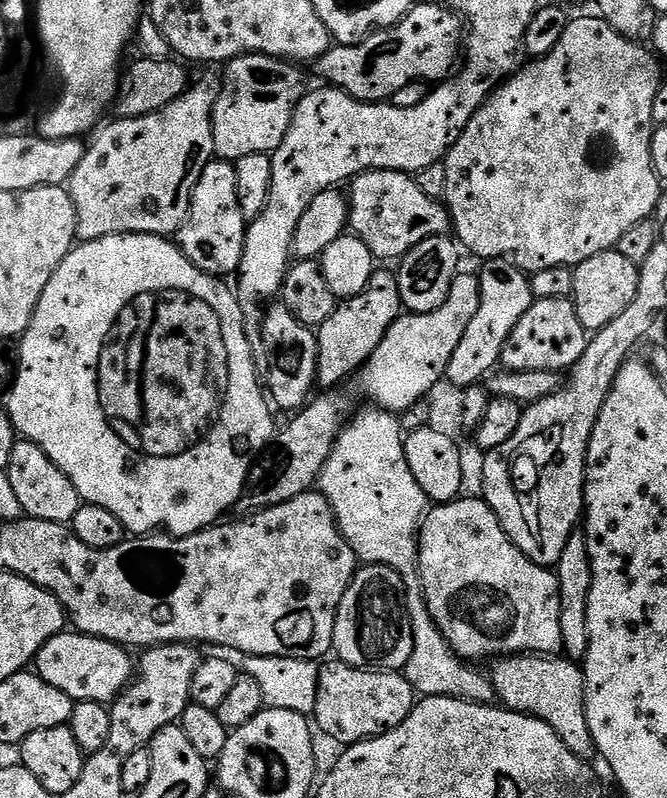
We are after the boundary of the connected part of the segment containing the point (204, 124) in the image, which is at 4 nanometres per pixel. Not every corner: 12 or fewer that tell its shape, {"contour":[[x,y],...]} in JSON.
{"contour":[[217,89],[113,119],[66,185],[81,241],[165,238],[214,159]]}

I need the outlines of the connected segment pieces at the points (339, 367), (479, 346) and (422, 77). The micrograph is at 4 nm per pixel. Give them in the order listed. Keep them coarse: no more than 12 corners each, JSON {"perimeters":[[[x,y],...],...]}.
{"perimeters":[[[373,271],[318,329],[316,383],[355,377],[402,315],[397,273]],[[510,260],[479,267],[478,314],[446,377],[479,385],[534,302],[529,273]],[[416,2],[393,28],[315,60],[325,85],[388,102],[443,81],[460,17]]]}

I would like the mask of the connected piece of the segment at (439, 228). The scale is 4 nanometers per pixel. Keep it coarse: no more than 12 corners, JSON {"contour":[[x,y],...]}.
{"contour":[[407,172],[351,181],[348,222],[377,261],[447,236],[452,217]]}

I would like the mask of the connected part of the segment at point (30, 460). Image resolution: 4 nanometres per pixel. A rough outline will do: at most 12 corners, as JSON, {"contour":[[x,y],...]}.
{"contour":[[17,439],[6,471],[25,517],[71,525],[74,482]]}

